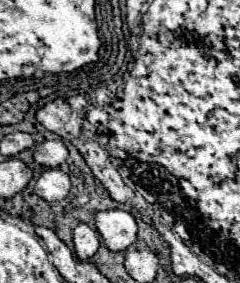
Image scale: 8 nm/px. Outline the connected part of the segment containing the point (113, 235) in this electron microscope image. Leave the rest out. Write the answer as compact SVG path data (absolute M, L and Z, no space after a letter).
M109 209L95 215L97 231L111 251L125 251L137 239L135 215L127 209Z

